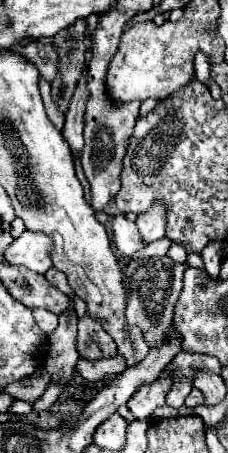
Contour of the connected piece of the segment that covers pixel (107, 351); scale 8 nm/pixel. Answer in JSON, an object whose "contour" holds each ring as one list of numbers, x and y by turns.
{"contour":[[83,317,79,319,79,335,77,335,77,349,83,359,101,359,115,355,115,341,105,329,101,329,101,319]]}

